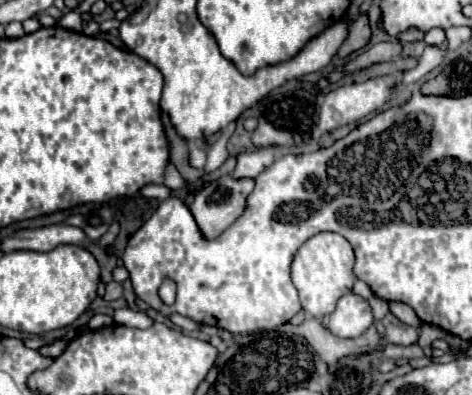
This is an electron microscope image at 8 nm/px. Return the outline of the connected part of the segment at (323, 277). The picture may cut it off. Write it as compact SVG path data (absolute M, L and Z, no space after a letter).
M319 232L311 236L295 254L291 266L291 278L299 292L299 300L303 310L313 318L325 318L333 312L337 300L353 288L355 274L353 274L355 254L347 238L335 232Z

